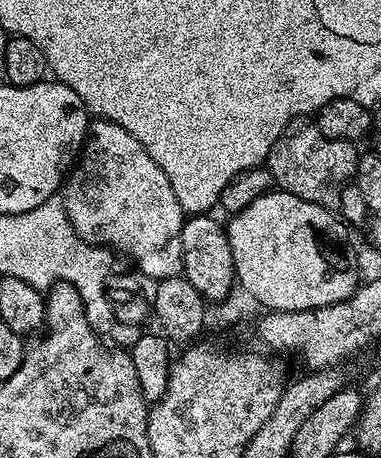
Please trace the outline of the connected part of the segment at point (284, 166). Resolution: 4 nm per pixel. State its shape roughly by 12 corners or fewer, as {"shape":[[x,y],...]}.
{"shape":[[295,118],[266,155],[275,185],[338,210],[359,149]]}

